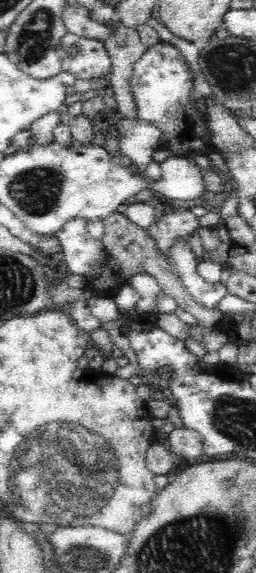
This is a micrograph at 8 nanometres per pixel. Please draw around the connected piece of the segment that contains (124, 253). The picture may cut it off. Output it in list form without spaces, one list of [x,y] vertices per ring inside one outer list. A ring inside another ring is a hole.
[[[113,211],[104,220],[105,235],[102,239],[104,247],[113,260],[120,266],[122,277],[128,278],[135,273],[147,273],[154,276],[157,279],[158,285],[161,290],[172,296],[178,306],[190,312],[199,323],[203,323],[203,326],[214,327],[223,323],[223,314],[218,309],[207,310],[200,307],[194,300],[189,291],[182,285],[179,276],[174,271],[174,265],[159,247],[157,247],[156,238],[150,234],[147,234],[146,230],[137,226],[125,213]]]

